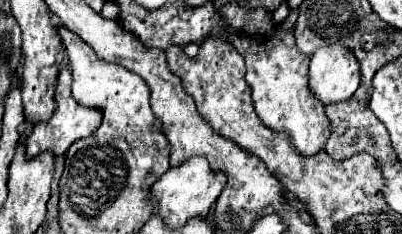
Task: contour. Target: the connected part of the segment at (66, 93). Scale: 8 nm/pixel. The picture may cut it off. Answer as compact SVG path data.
M65 67L65 69L61 69L59 83L57 83L57 109L55 109L55 113L51 115L51 119L47 123L37 123L31 129L31 133L27 137L27 155L35 157L45 149L51 149L55 155L63 155L73 145L73 141L93 135L95 129L99 127L101 119L103 117L101 117L99 109L83 107L73 99L73 95L71 95L71 69Z

